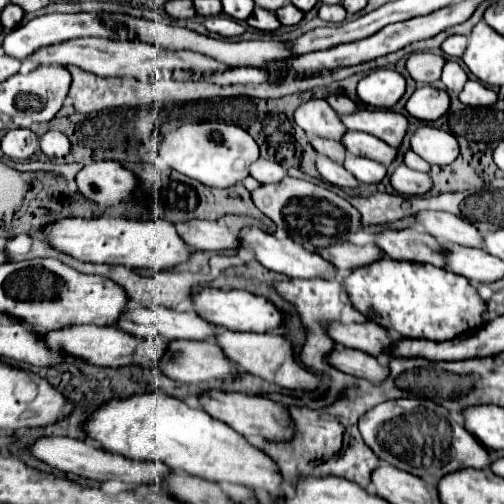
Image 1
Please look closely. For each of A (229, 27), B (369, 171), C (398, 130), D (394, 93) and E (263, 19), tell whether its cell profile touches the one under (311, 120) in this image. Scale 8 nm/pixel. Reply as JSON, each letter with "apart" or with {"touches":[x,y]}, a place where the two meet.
{"A":"apart","B":"apart","C":{"touches":[343,123]},"D":"apart","E":"apart"}

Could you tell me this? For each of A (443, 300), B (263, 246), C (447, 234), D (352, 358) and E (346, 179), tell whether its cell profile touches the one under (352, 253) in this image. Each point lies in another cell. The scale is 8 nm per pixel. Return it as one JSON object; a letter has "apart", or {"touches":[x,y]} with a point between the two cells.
{"A":{"touches":[366,266]},"B":{"touches":[325,258]},"C":"apart","D":"apart","E":"apart"}

